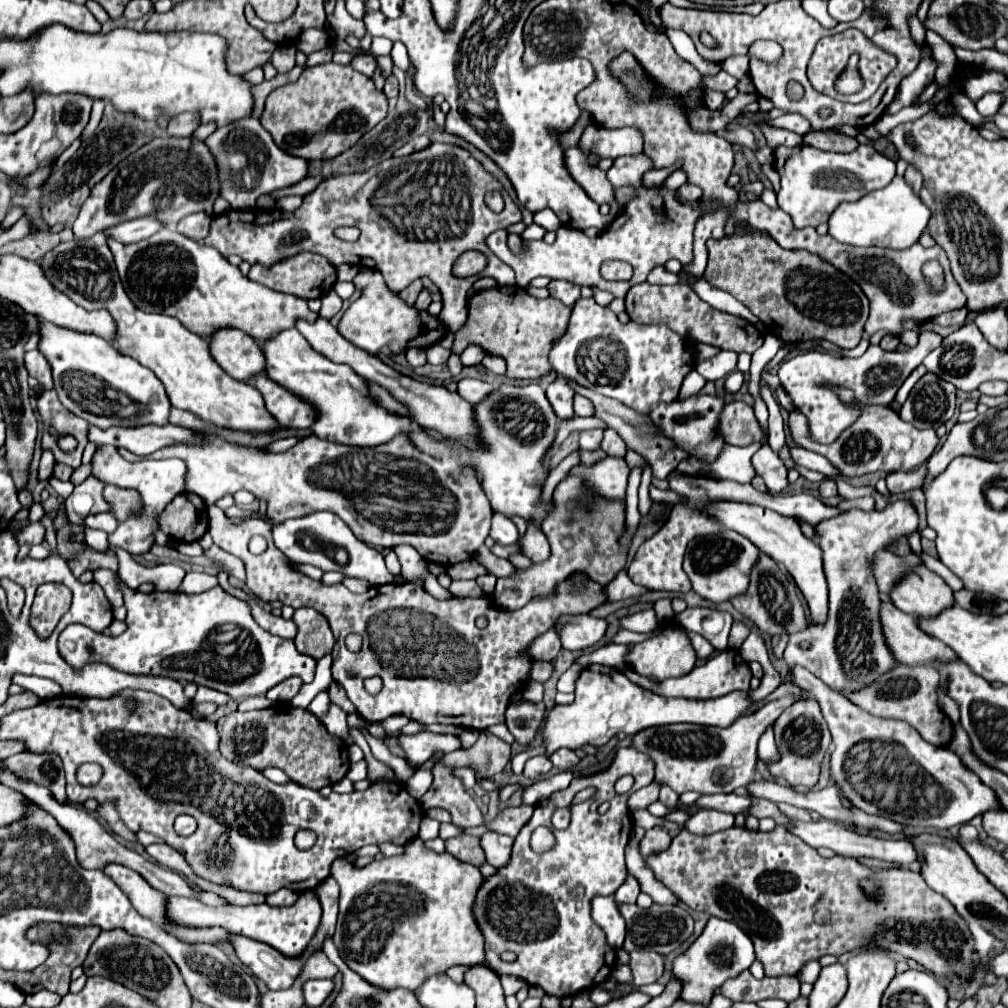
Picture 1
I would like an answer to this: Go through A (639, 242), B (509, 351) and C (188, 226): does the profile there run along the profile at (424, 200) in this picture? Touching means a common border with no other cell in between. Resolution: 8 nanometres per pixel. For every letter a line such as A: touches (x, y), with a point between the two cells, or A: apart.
A: touches (497, 256)
B: touches (466, 319)
C: touches (208, 229)

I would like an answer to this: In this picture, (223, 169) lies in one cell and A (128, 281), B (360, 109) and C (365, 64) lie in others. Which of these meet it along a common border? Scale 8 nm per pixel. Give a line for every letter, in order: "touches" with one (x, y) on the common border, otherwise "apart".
A: apart
B: touches (278, 145)
C: apart

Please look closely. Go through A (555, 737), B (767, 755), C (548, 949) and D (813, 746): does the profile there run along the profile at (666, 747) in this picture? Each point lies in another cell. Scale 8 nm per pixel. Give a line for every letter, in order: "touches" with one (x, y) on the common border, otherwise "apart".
A: touches (687, 722)
B: touches (758, 741)
C: touches (650, 781)
D: touches (783, 710)

